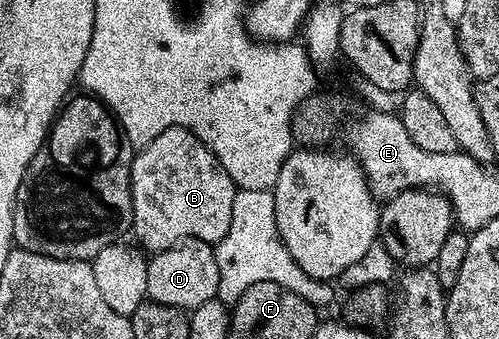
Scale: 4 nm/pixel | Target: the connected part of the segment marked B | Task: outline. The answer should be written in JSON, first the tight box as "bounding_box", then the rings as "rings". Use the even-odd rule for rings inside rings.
{"bounding_box":[132,129,239,254],"rings":[[[187,129],[163,130],[160,143],[157,165],[149,156],[139,160],[140,198],[133,202],[132,239],[149,254],[173,248],[182,240],[202,240],[216,246],[231,226],[231,206],[239,191],[231,174],[212,150]]]}

